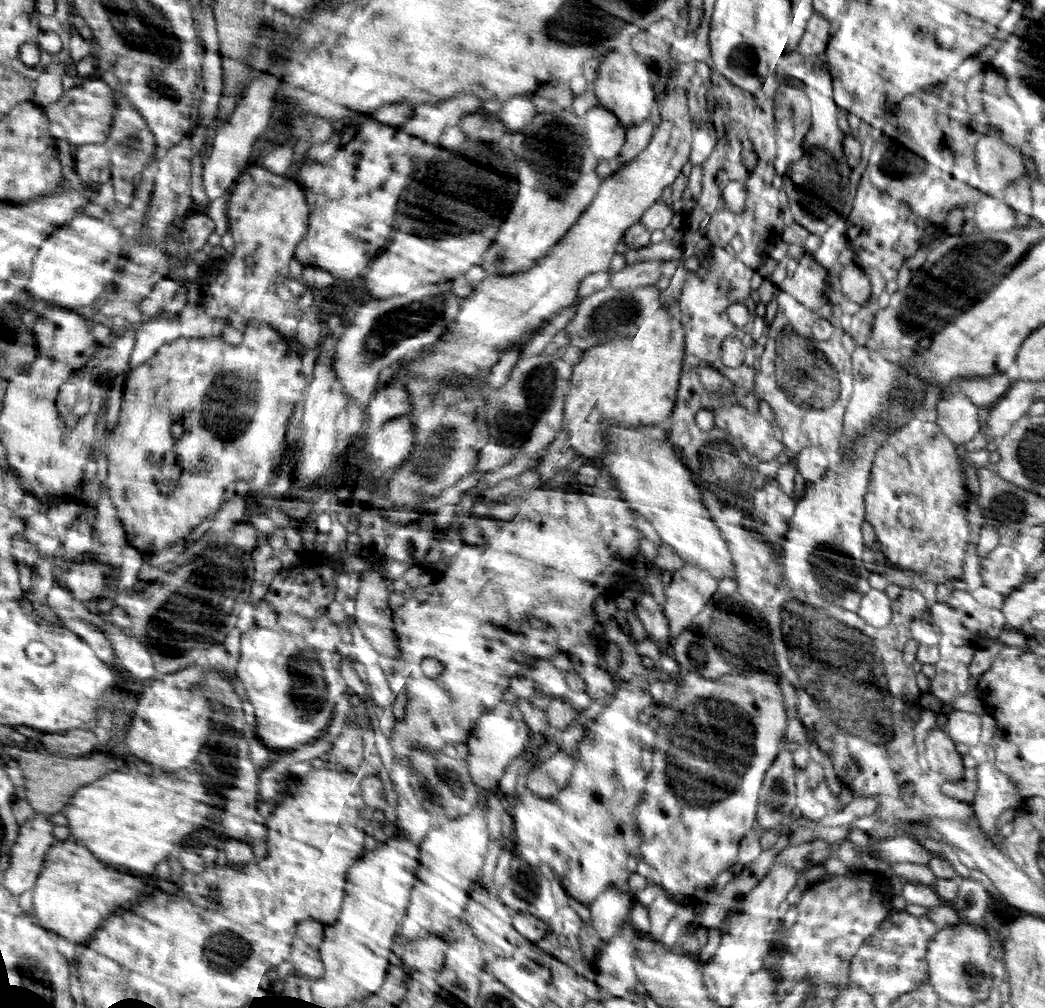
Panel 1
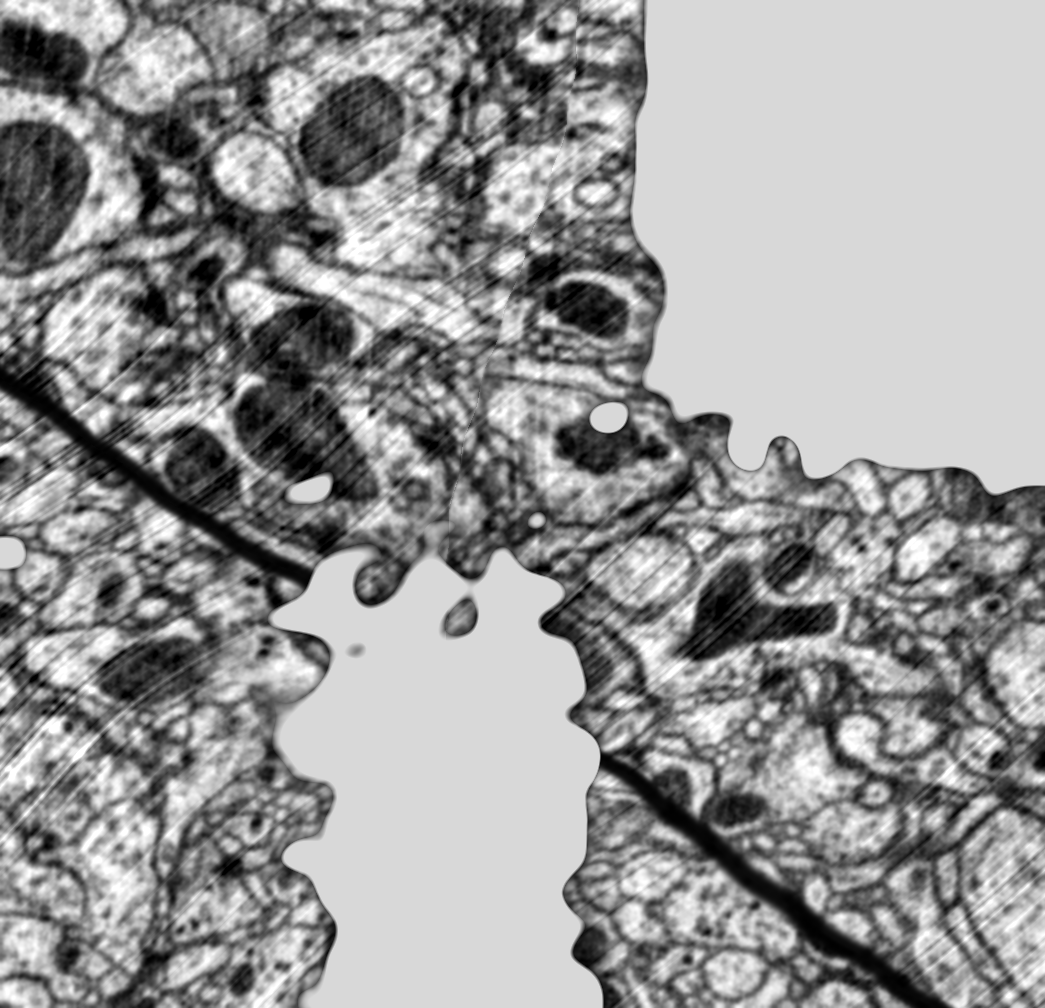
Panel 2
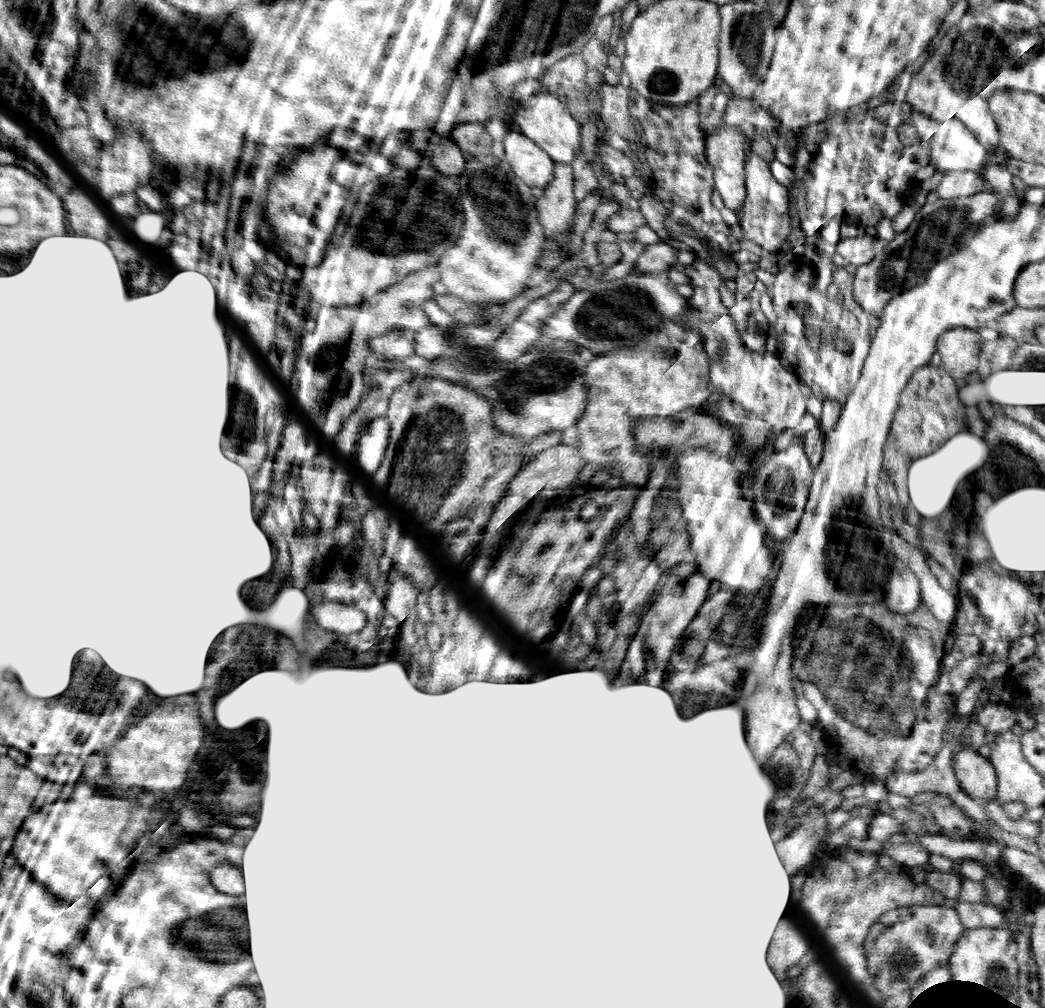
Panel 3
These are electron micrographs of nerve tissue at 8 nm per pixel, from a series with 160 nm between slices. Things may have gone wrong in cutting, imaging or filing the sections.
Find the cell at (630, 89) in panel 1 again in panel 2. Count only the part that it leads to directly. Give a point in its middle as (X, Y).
(917, 556)

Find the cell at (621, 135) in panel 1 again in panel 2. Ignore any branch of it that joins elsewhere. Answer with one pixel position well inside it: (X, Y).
(906, 497)

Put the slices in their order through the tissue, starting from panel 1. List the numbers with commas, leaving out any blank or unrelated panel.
1, 3, 2

